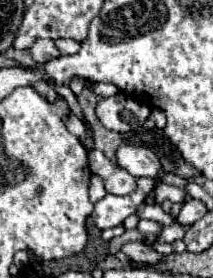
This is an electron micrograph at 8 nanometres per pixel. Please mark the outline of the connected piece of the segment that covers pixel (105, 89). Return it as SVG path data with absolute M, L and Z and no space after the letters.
M91 80L91 84L93 84L93 92L99 98L109 98L109 96L115 96L119 92L119 88L113 86L113 84L99 84L99 82L93 82L93 80Z

